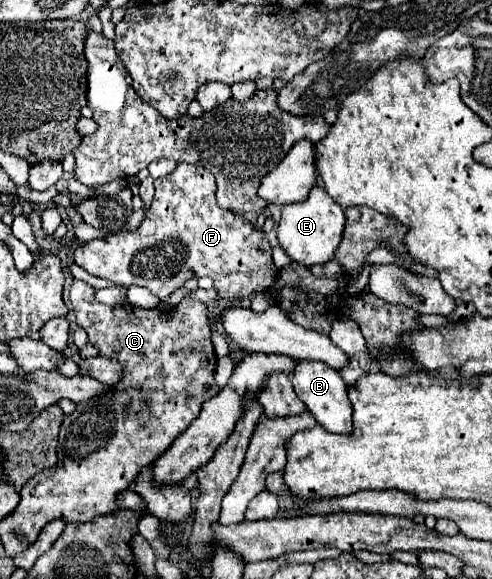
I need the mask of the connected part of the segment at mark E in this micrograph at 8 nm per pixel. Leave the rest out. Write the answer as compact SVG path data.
M313 186L313 190L309 192L309 198L303 204L283 206L281 222L277 226L277 238L281 248L291 256L291 260L303 266L325 264L333 258L335 248L341 242L343 226L345 226L343 208L337 206L337 202L333 202L323 188Z

